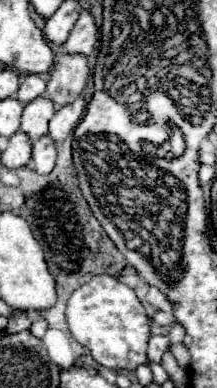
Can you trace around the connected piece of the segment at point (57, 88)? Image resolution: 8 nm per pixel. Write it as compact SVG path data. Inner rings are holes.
M61 52L49 74L45 96L55 106L65 106L83 92L89 78L89 58L85 54Z

